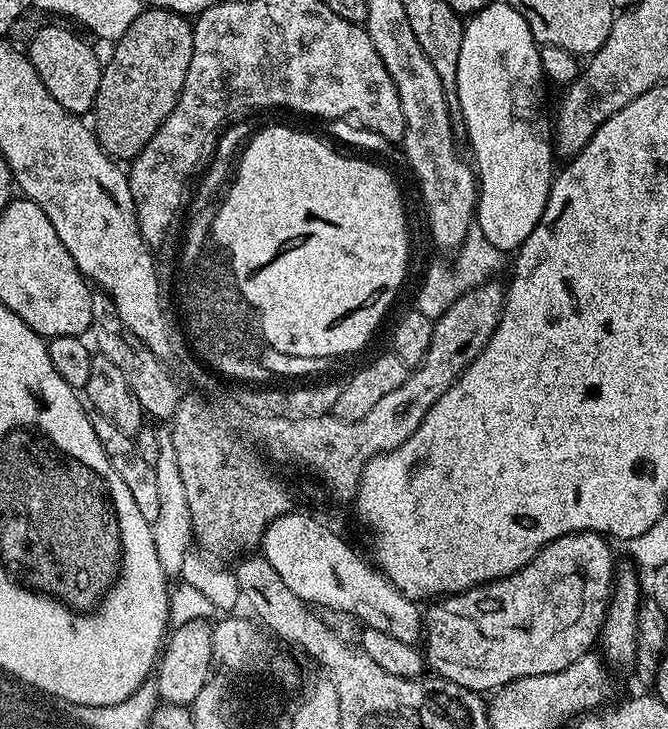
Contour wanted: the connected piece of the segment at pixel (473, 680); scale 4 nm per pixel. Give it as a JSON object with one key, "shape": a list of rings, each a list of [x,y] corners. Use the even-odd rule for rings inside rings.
{"shape":[[[599,532],[566,534],[547,544],[536,557],[530,562],[526,562],[526,566],[522,566],[514,574],[504,576],[500,580],[492,580],[489,584],[479,584],[464,592],[455,592],[452,596],[433,599],[422,612],[422,651],[427,667],[431,671],[433,668],[442,679],[457,684],[464,692],[485,694],[484,692],[491,693],[493,690],[499,690],[505,684],[512,683],[513,680],[541,676],[542,674],[558,674],[558,670],[566,670],[566,666],[574,666],[574,662],[578,662],[593,651],[592,648],[599,639],[600,627],[608,609],[608,599],[612,597],[612,585],[618,571],[618,563],[616,564],[615,558],[612,557],[612,548],[607,543],[611,544]]]}

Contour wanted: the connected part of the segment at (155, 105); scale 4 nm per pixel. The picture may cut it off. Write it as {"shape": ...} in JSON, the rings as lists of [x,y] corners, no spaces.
{"shape":[[[145,7],[119,40],[94,88],[96,140],[117,162],[136,159],[174,110],[192,57],[192,24],[165,8]]]}

